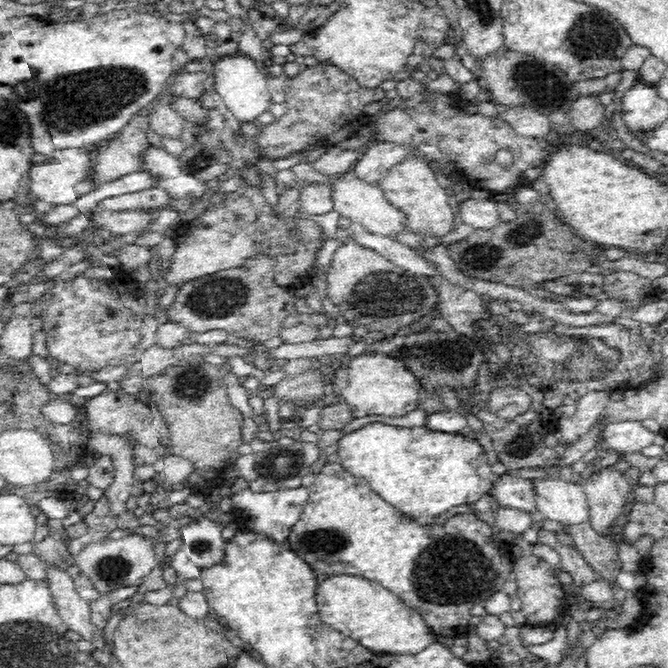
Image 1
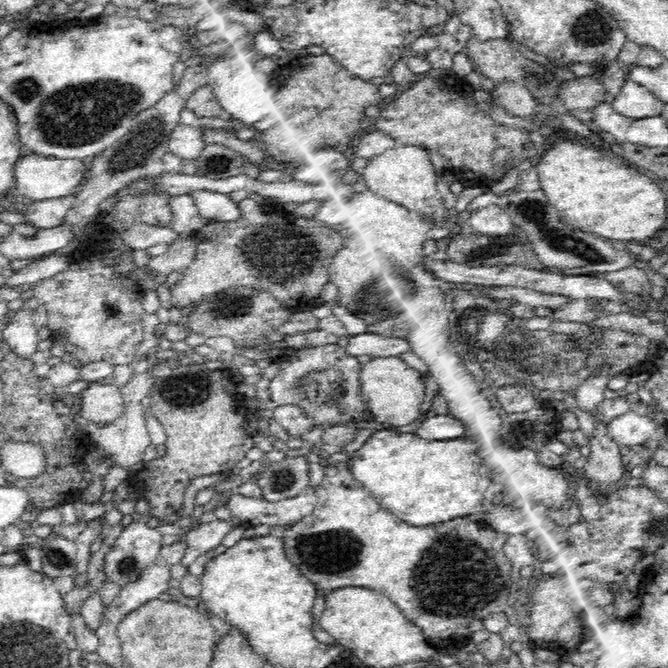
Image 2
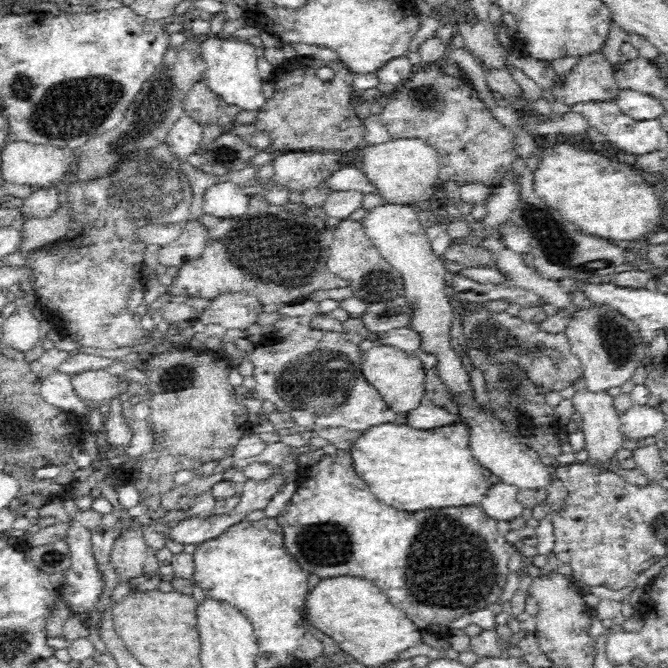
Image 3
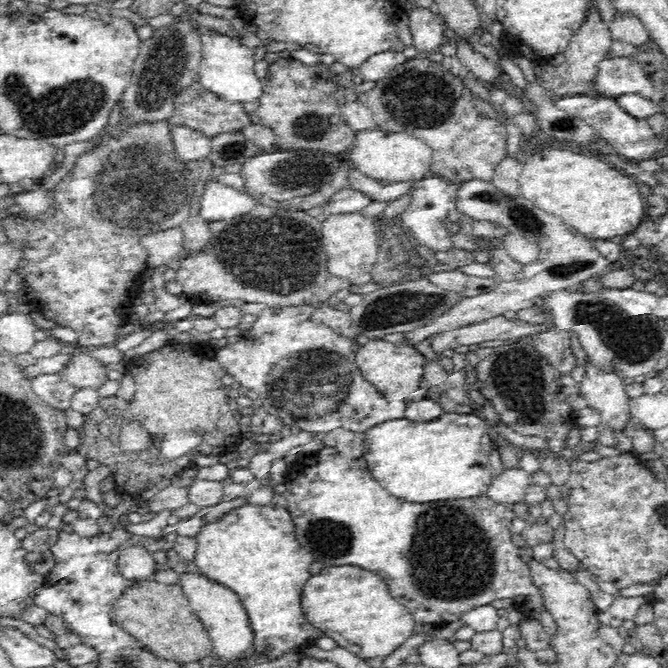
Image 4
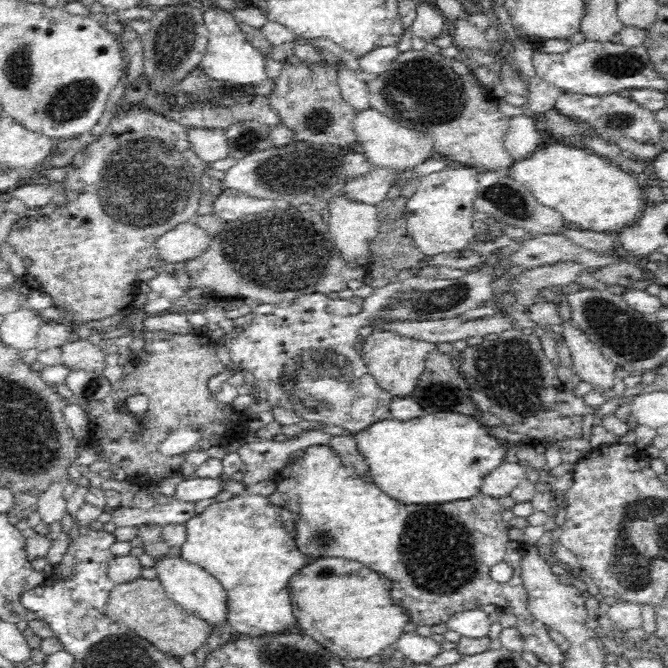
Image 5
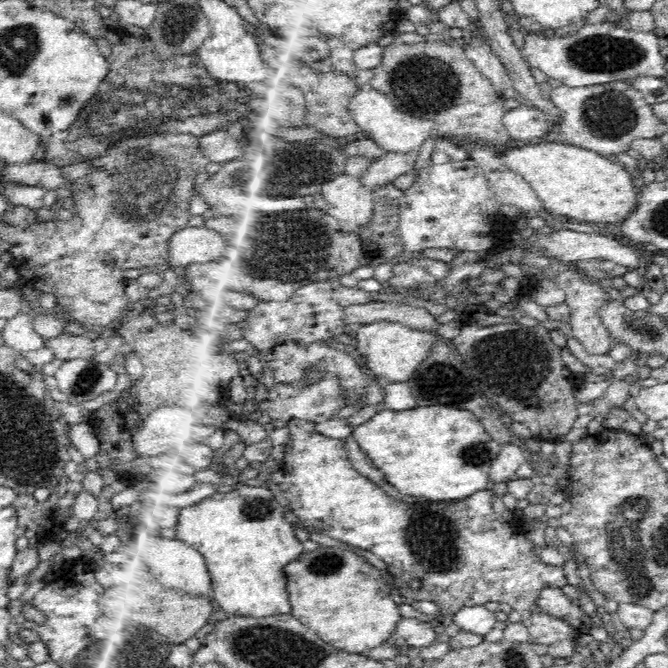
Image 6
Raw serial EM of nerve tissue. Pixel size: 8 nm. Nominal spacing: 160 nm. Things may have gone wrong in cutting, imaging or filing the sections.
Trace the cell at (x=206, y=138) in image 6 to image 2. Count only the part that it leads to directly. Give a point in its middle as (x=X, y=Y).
(x=187, y=142)

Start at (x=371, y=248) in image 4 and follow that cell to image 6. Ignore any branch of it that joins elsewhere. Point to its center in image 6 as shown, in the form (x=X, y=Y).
(x=349, y=202)

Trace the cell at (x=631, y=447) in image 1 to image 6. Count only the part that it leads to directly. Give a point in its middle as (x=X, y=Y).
(x=662, y=401)

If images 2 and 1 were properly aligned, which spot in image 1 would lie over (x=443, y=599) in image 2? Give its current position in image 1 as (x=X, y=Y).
(x=437, y=586)

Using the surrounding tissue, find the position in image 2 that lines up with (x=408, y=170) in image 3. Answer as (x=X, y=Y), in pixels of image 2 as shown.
(x=404, y=164)

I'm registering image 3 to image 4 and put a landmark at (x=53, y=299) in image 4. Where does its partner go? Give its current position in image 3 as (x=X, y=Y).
(x=60, y=296)

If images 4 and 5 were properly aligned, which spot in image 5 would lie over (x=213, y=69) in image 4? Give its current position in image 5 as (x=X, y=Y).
(x=220, y=66)

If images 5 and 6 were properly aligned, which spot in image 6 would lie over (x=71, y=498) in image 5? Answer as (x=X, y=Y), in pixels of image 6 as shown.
(x=69, y=503)

